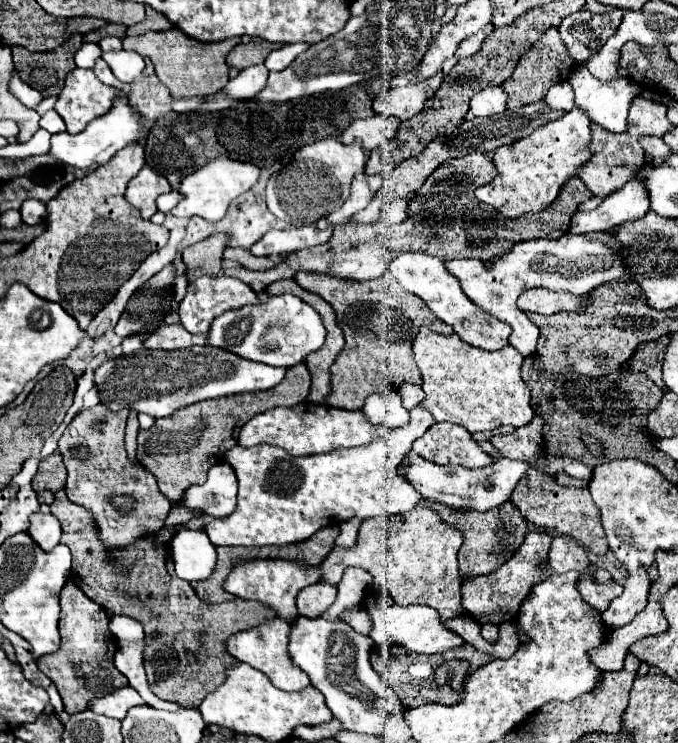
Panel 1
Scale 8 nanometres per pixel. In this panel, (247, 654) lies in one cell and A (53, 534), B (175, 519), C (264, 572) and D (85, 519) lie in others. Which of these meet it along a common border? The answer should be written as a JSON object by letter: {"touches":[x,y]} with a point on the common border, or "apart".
{"A":"apart","B":"apart","C":{"touches":[283,619]},"D":{"touches":[239,632]}}

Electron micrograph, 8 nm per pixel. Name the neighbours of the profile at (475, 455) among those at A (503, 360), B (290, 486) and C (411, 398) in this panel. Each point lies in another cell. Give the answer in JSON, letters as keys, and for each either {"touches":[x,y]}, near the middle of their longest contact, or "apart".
{"A":{"touches":[463,427]},"B":{"touches":[422,435]},"C":"apart"}

